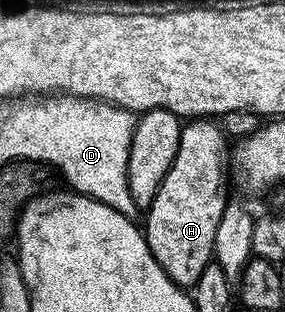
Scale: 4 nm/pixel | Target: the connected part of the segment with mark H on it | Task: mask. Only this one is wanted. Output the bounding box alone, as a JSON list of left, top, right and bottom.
[143,117,230,288]

